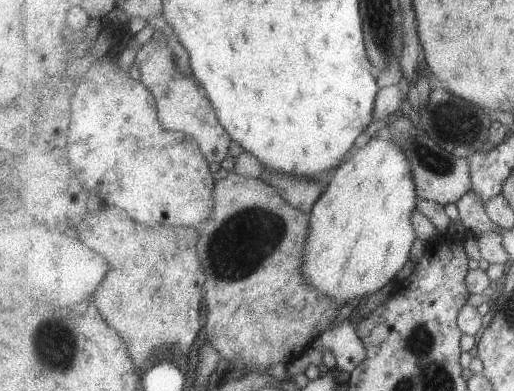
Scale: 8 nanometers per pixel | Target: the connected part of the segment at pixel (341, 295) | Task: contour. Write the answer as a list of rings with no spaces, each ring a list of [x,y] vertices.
[[[381,131],[375,134],[376,138],[371,139],[363,148],[352,151],[347,157],[348,161],[339,166],[333,178],[327,185],[324,195],[314,204],[310,215],[310,228],[308,230],[308,237],[306,238],[306,258],[302,264],[303,276],[321,293],[329,295],[335,301],[341,303],[341,307],[346,302],[351,302],[355,298],[371,296],[375,292],[379,292],[386,286],[394,286],[396,284],[395,276],[401,272],[401,268],[409,262],[415,260],[417,256],[414,254],[414,246],[417,242],[418,234],[416,233],[414,224],[412,222],[412,214],[419,196],[416,191],[415,181],[410,167],[410,160],[407,158],[406,151],[390,138],[390,135],[381,136]]]

